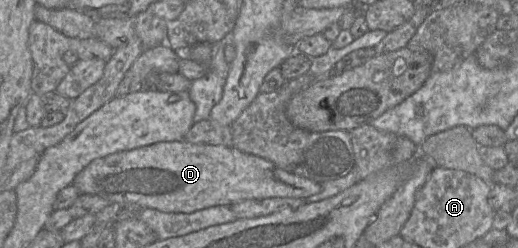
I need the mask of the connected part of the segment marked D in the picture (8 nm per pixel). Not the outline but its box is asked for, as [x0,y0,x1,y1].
[72,140,322,213]

